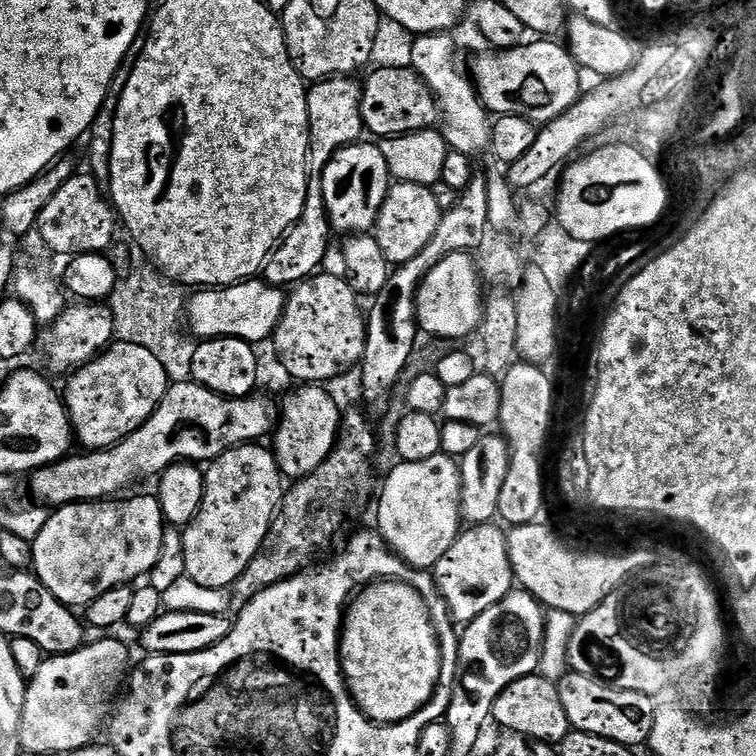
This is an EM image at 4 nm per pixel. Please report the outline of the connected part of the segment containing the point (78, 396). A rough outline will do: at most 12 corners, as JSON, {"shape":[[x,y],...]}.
{"shape":[[121,341],[64,390],[75,439],[107,450],[170,387],[153,352]]}

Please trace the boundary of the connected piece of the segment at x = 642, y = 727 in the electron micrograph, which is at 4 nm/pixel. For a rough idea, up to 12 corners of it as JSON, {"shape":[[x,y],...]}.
{"shape":[[572,674],[559,685],[577,732],[637,746],[656,725],[646,693]]}

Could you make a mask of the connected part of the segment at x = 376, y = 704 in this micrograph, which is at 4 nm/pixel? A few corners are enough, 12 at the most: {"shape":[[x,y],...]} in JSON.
{"shape":[[376,582],[348,604],[340,669],[373,724],[433,703],[424,596]]}

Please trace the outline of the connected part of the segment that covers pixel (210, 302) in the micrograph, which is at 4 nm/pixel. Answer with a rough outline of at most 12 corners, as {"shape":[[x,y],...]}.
{"shape":[[253,278],[200,290],[186,320],[201,341],[271,341],[281,289]]}

